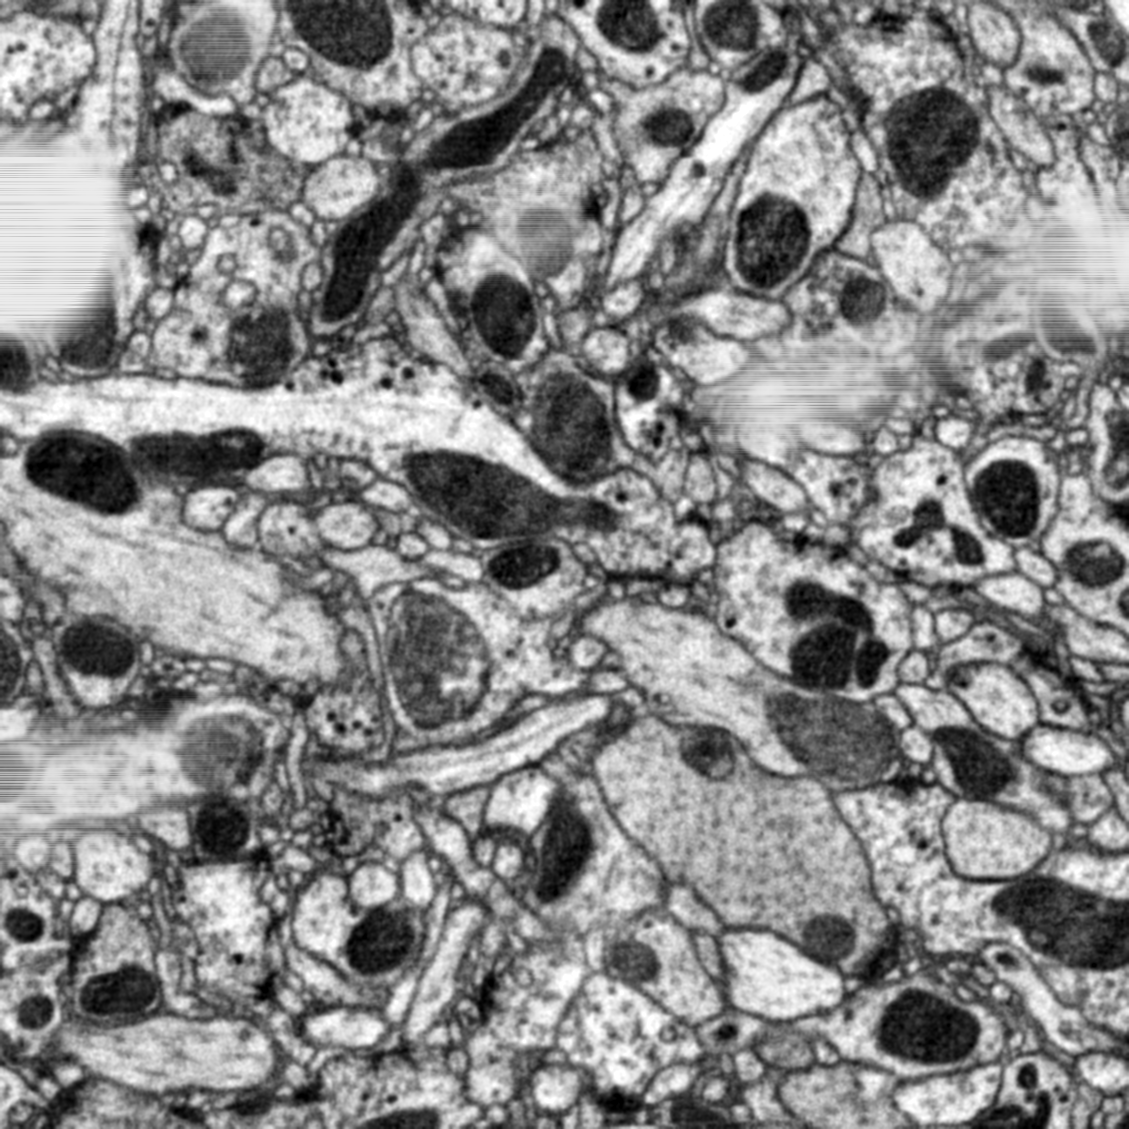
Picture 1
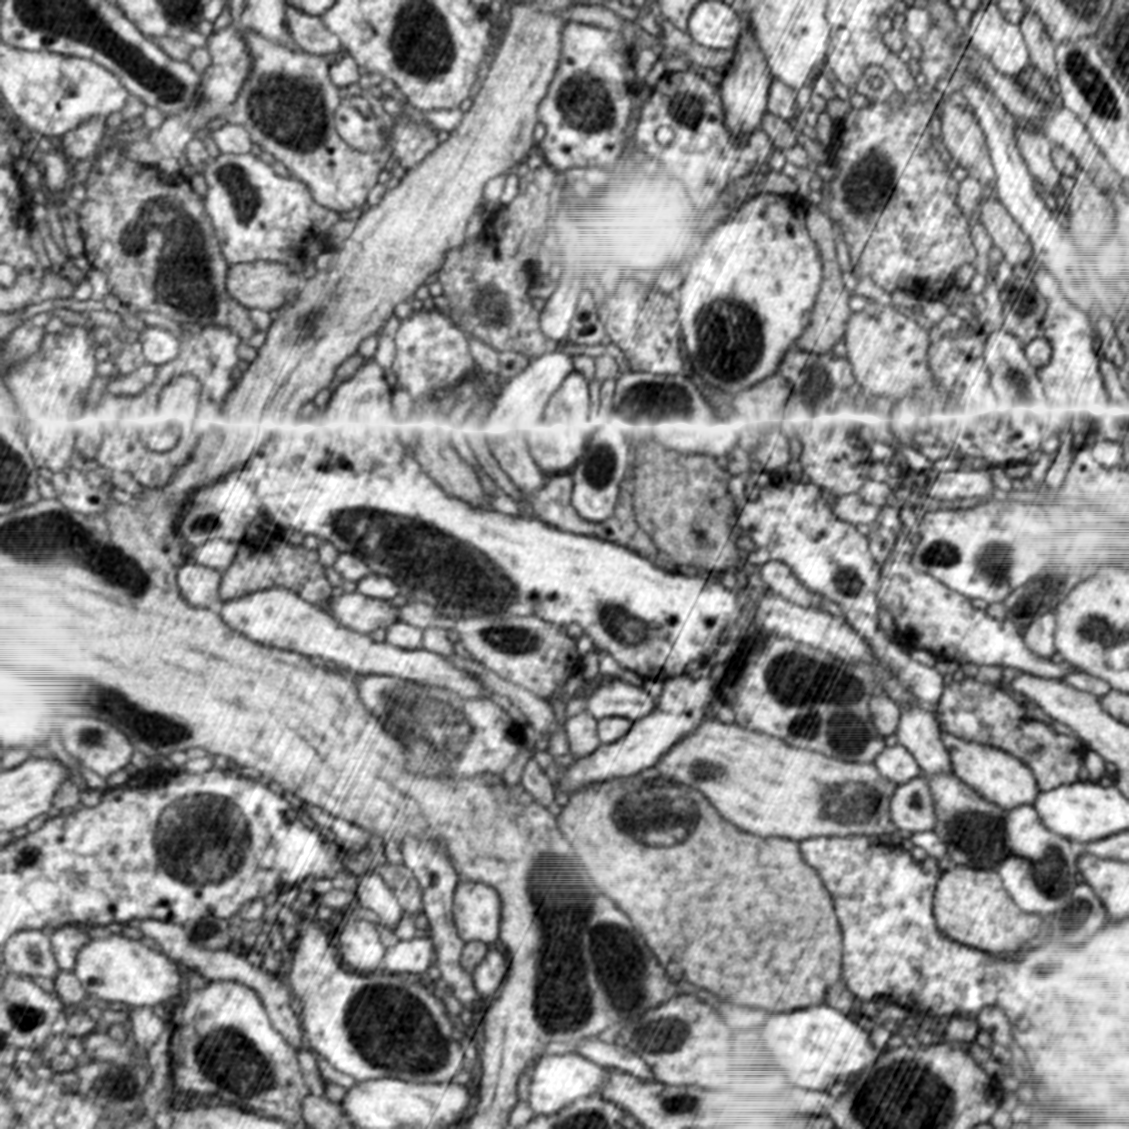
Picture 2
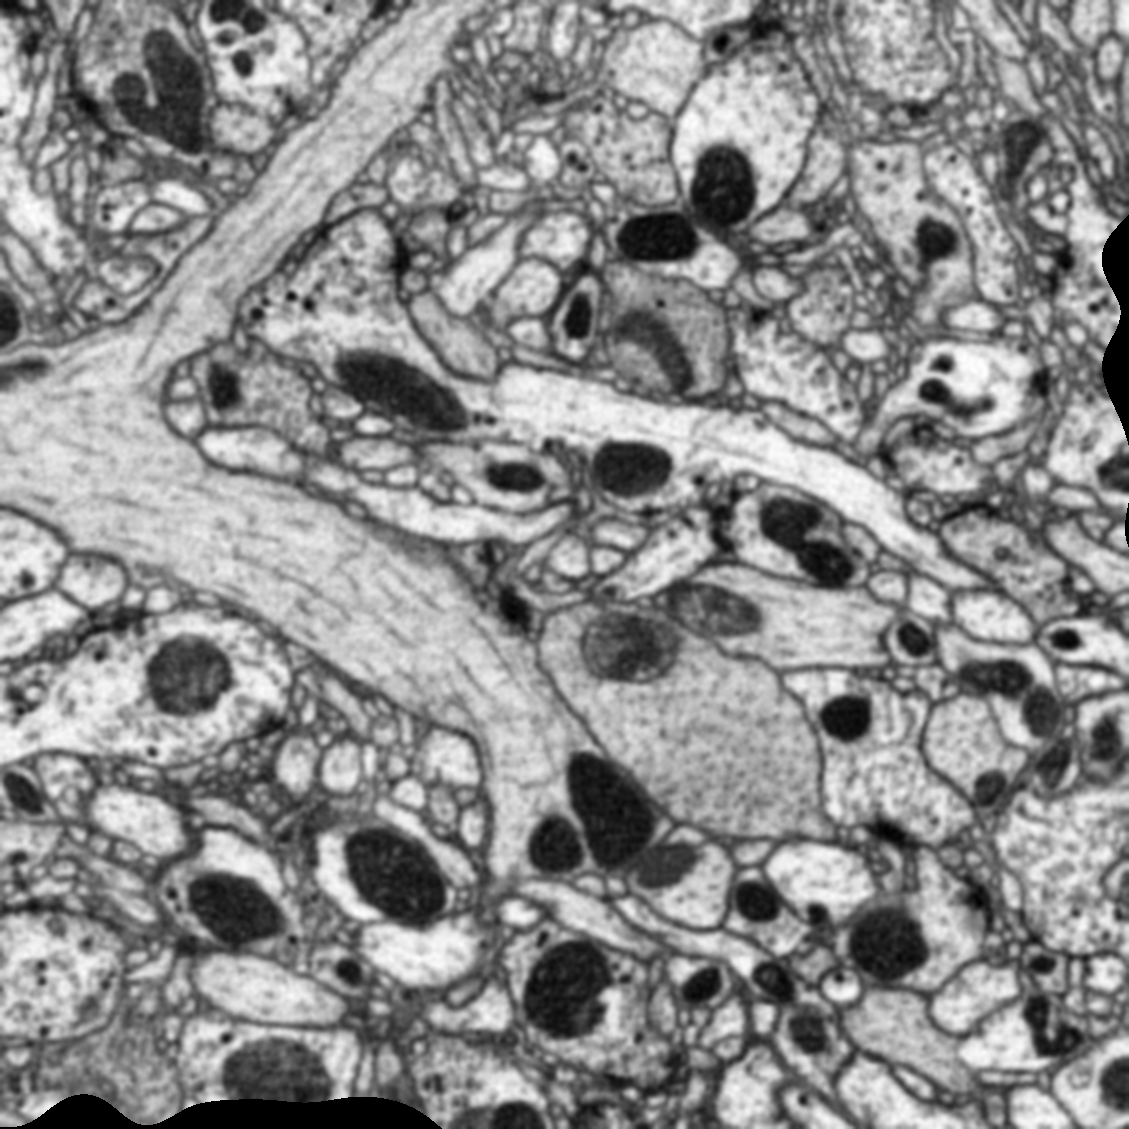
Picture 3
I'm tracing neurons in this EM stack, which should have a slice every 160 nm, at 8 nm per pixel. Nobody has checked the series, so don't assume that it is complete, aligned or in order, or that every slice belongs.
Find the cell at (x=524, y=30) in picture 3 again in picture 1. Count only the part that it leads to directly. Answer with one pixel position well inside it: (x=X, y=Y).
(x=541, y=207)

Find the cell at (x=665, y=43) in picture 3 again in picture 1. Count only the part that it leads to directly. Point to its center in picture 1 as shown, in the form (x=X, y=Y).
(x=654, y=126)

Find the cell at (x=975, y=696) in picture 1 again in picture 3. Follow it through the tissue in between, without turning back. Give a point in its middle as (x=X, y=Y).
(x=990, y=616)

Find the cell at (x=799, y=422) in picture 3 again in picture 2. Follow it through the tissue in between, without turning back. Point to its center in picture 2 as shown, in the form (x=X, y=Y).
(x=777, y=576)

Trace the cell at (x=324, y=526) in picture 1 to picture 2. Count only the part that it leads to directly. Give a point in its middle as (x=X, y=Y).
(x=356, y=610)

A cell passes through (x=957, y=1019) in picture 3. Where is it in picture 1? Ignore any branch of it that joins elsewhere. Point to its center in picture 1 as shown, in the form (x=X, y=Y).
(x=951, y=1100)

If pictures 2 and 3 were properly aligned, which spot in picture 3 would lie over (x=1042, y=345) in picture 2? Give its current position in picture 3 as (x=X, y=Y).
(x=1037, y=174)

